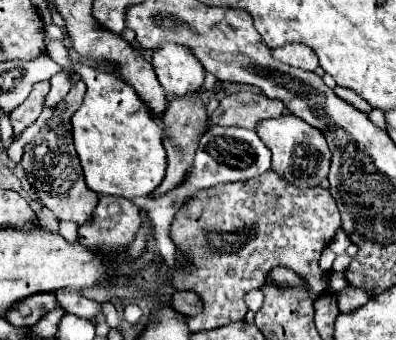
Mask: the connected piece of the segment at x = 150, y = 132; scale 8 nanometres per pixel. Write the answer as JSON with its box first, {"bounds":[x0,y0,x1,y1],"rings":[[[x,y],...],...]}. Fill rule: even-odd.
{"bounds":[47,39,166,199],"rings":[[[51,39],[47,49],[52,60],[60,67],[74,69],[78,75],[82,75],[82,81],[88,87],[84,103],[72,119],[72,137],[82,163],[86,185],[98,195],[116,195],[126,199],[152,195],[166,175],[162,127],[152,121],[136,91],[120,77],[102,73],[82,61],[73,60],[59,40]]]}

